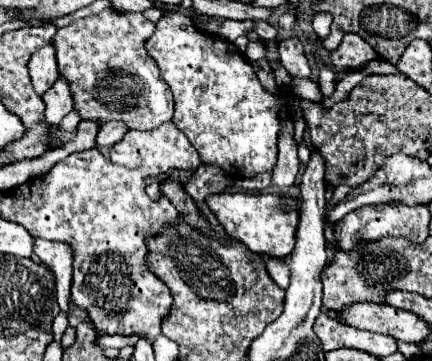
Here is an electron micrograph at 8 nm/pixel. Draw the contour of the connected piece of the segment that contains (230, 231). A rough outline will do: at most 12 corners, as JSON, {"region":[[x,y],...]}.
{"region":[[288,194],[206,198],[226,234],[254,254],[286,258],[300,202]]}

